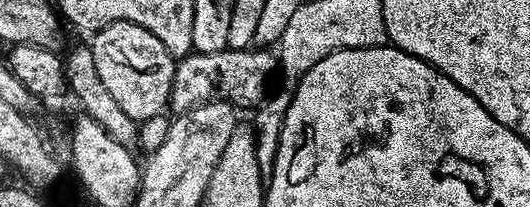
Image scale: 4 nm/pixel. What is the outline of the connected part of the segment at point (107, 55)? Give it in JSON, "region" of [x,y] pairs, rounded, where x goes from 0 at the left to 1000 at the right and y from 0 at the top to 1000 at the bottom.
{"region":[[[213,106],[175,169],[177,203],[168,208],[174,290],[181,290],[181,348],[189,348],[189,391],[196,425],[249,580],[268,594],[287,560],[308,546],[321,488],[321,430],[328,382],[332,285],[264,116],[247,106]]]}

